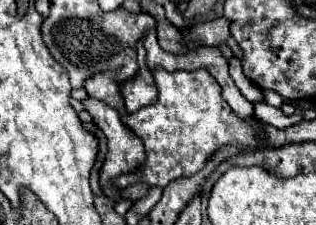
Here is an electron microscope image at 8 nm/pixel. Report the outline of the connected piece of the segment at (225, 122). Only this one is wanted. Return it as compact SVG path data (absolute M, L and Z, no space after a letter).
M106 71L86 81L84 89L90 97L100 99L112 107L116 107L122 115L122 123L130 127L146 147L146 163L130 175L120 175L114 179L118 187L128 187L136 181L142 181L146 185L158 185L166 187L170 181L178 177L190 177L206 165L208 157L214 155L224 145L234 147L256 147L260 143L260 129L258 121L252 117L250 121L240 121L230 105L222 99L222 87L216 83L216 79L206 71L154 71L154 81L160 91L158 103L138 109L136 113L126 113L122 105L120 95L120 83L114 81L116 73Z

